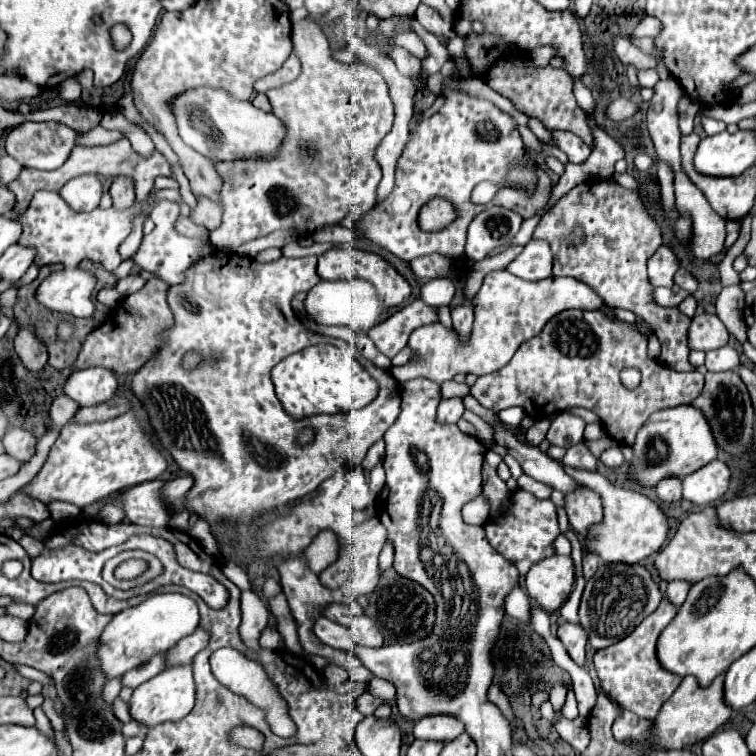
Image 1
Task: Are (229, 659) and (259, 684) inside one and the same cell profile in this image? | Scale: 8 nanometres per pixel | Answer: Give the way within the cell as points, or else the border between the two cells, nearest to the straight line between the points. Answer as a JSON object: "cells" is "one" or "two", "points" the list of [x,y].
{"cells":"one","points":[[243,674]]}

